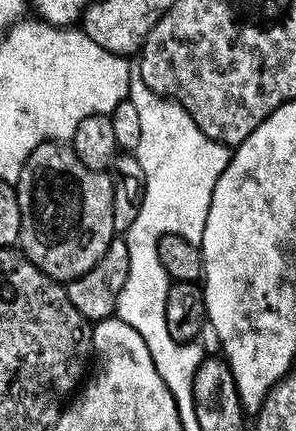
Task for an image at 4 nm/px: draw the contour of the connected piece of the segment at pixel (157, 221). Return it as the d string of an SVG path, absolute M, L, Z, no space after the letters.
M138 85L135 101L141 117L139 144L135 153L143 168L145 195L139 216L135 216L135 224L131 224L131 228L123 234L131 268L127 268L127 284L123 284L123 292L119 292L116 317L131 324L131 328L143 336L147 352L151 352L151 360L155 360L155 368L159 376L163 376L163 384L167 384L171 396L189 400L193 397L193 377L203 351L197 347L196 341L176 342L167 332L165 305L171 279L159 260L157 241L168 234L183 236L183 240L198 244L203 240L211 196L219 176L223 176L227 168L231 150L206 136L173 99L162 98L151 88Z

